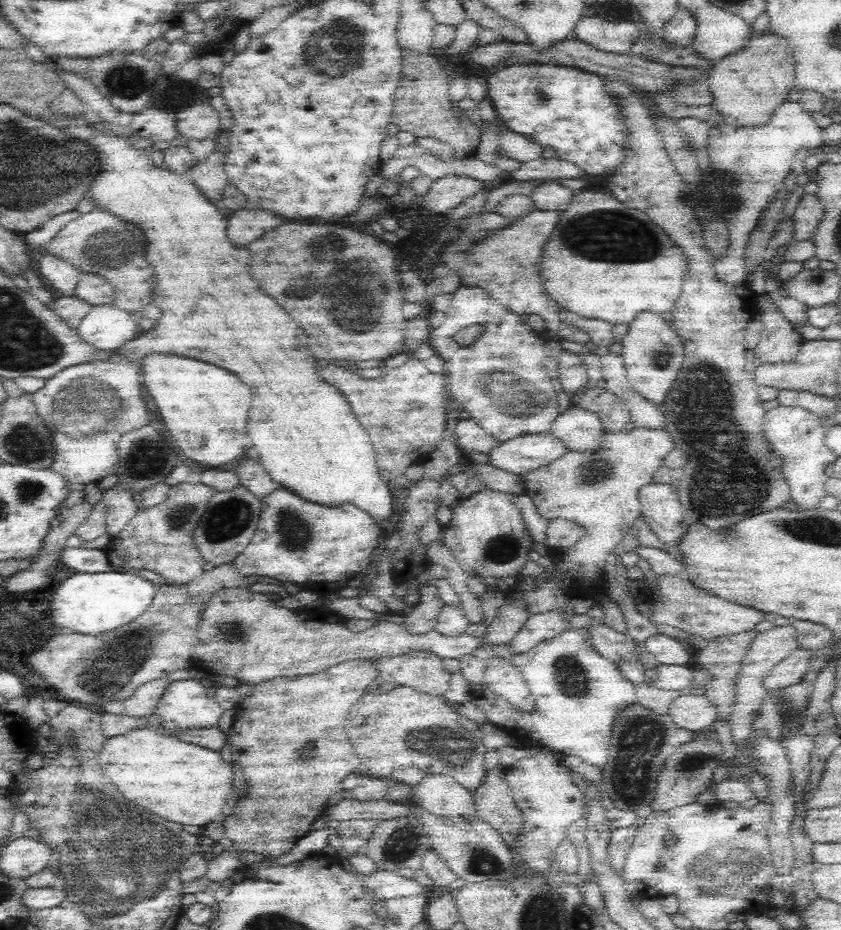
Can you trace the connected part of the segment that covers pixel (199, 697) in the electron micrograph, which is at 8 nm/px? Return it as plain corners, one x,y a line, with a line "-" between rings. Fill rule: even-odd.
196,679
173,682
166,688
155,709
165,732
217,726
224,710
215,698
208,698
206,688

